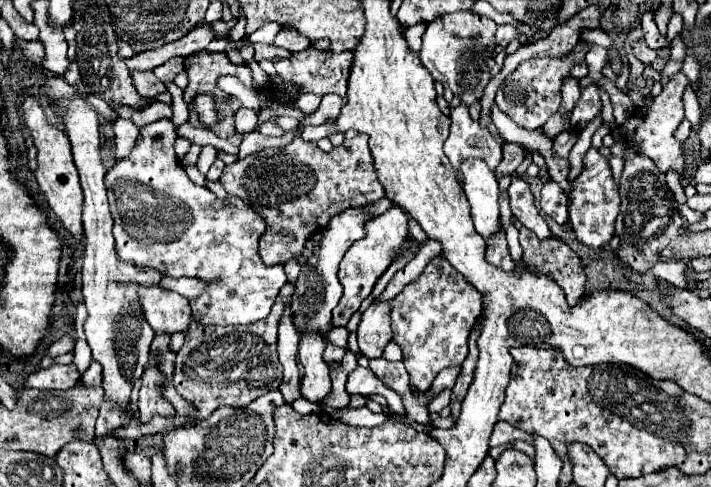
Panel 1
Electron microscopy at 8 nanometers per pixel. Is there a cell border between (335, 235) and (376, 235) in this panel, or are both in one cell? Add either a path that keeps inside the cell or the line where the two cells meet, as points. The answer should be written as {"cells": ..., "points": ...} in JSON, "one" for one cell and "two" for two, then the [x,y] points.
{"cells":"two","points":[[342,290],[338,278],[339,265],[342,263],[347,251],[366,235],[366,224],[371,219],[374,219],[374,216]]}

